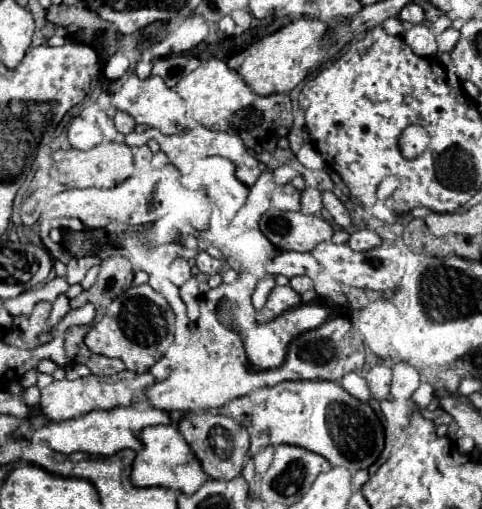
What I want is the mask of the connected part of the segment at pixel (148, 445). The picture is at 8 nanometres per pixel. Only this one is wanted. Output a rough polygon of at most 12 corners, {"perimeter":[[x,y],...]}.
{"perimeter":[[174,425],[138,433],[136,487],[194,493],[206,473]]}

